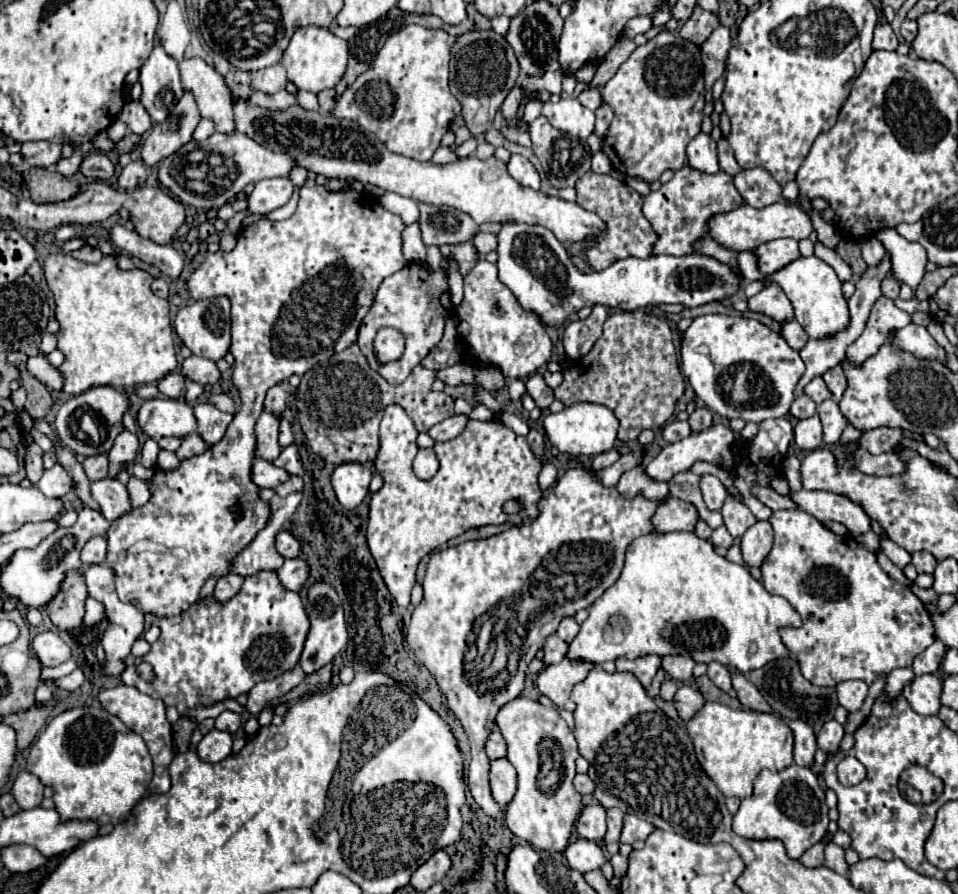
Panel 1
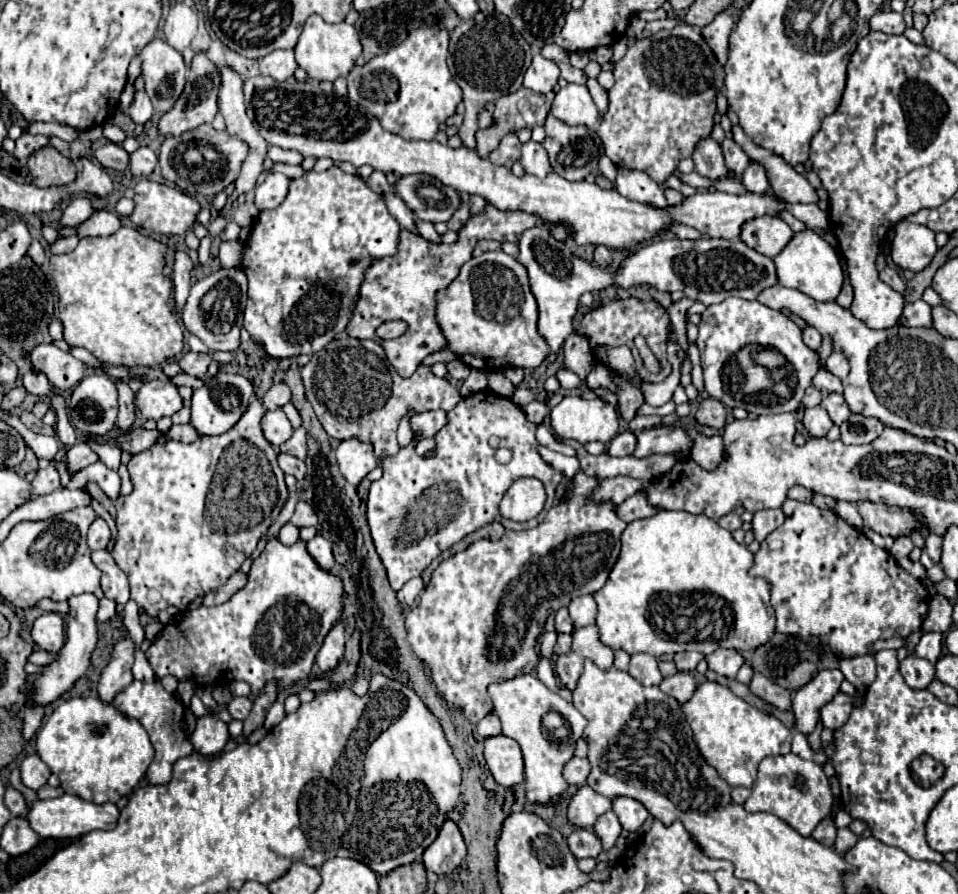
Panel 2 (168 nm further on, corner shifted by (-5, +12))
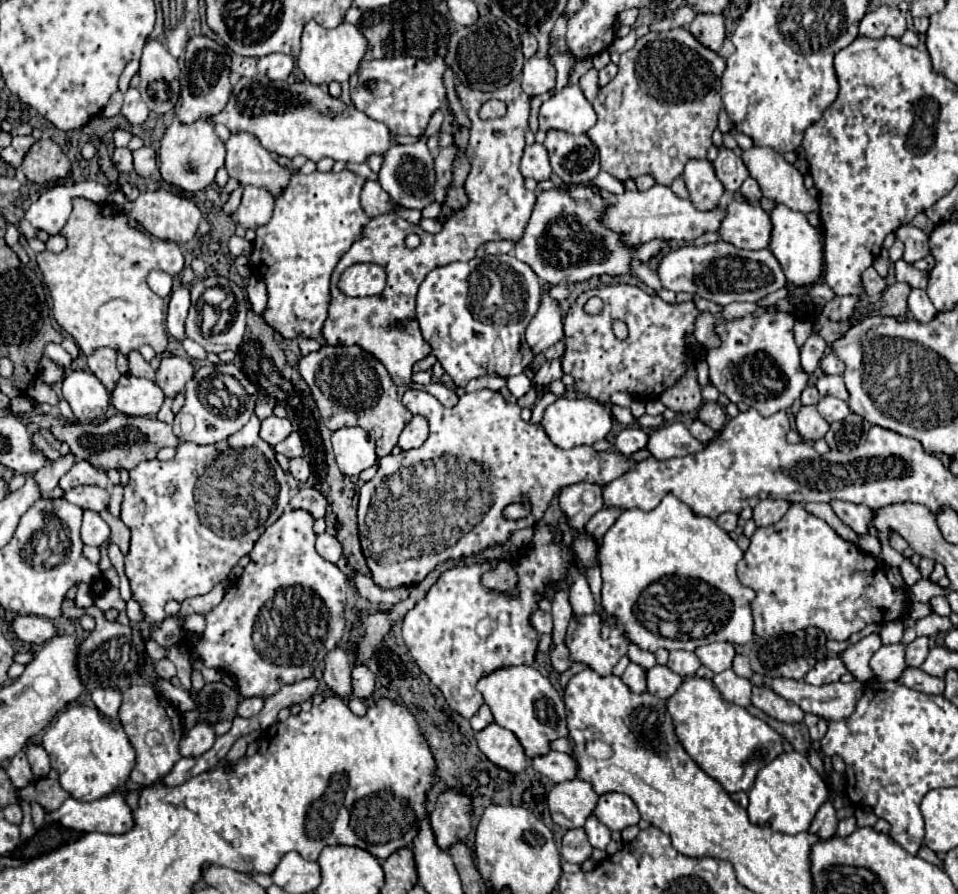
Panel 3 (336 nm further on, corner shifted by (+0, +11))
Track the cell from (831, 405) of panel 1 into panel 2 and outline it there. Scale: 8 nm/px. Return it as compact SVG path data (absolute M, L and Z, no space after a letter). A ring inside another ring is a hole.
M832 392L832 394L824 396L820 406L824 406L824 408L828 410L828 414L830 414L830 418L832 418L832 422L834 422L836 426L840 426L840 424L850 416L848 404L844 402L844 396L842 396L842 394L834 394L834 392Z

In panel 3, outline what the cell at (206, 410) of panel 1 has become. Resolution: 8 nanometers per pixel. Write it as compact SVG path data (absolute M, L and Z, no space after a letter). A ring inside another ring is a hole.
M219 363L215 365L215 371L207 375L199 375L197 371L195 377L185 387L185 405L175 415L173 433L179 437L179 441L191 441L197 445L215 445L227 439L229 435L237 433L249 421L249 417L255 411L255 403L257 403L257 387L235 365ZM227 375L231 375L241 383L243 387L241 397L227 389L225 385Z

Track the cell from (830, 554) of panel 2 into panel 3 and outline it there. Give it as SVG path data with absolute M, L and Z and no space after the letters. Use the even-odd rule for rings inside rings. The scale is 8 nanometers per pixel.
M795 503L791 505L791 509L783 515L781 521L777 521L775 525L769 525L769 527L757 527L757 531L753 533L751 537L751 545L749 549L745 551L743 559L739 561L737 565L737 575L739 575L739 581L747 587L751 587L755 591L755 599L751 601L751 609L753 609L753 619L755 619L755 633L759 637L771 637L771 635L781 635L781 633L791 633L791 631L799 631L799 629L807 629L807 627L817 627L817 629L823 629L823 633L827 635L827 639L835 639L835 641L845 641L851 633L857 633L861 631L865 625L869 623L887 623L887 621L897 621L897 619L903 619L905 611L907 611L907 593L899 591L897 587L893 587L889 581L887 581L887 567L875 559L873 555L857 549L855 545L847 543L845 539L841 539L823 519L817 519L813 517L811 513L807 513L803 509L801 503Z

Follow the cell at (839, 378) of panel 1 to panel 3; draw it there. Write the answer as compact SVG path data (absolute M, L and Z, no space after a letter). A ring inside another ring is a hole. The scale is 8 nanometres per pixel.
M827 353L823 359L821 359L821 369L827 373L827 375L841 375L845 371L845 363L835 355L835 353Z

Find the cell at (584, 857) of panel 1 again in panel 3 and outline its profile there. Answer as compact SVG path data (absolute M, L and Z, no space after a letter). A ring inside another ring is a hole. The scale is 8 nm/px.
M569 829L563 835L561 855L565 861L581 865L585 859L591 857L591 851L593 851L593 847L587 843L587 835L583 829Z

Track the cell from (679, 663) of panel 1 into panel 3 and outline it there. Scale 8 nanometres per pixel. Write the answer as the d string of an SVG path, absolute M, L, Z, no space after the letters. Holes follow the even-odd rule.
M671 651L667 667L671 667L681 677L693 677L695 671L701 667L701 661L691 651Z

